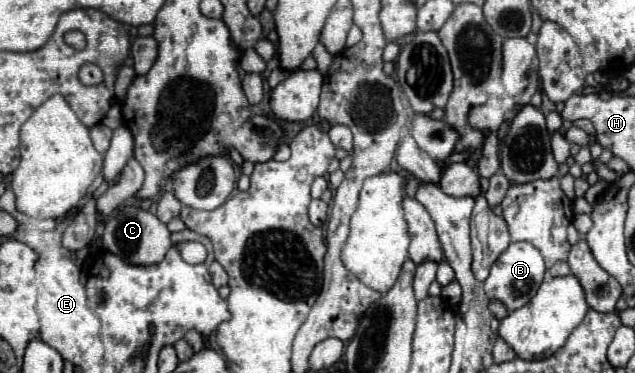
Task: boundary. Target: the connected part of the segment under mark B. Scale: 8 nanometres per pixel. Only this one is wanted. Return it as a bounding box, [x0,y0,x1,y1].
[483,242,545,310]

